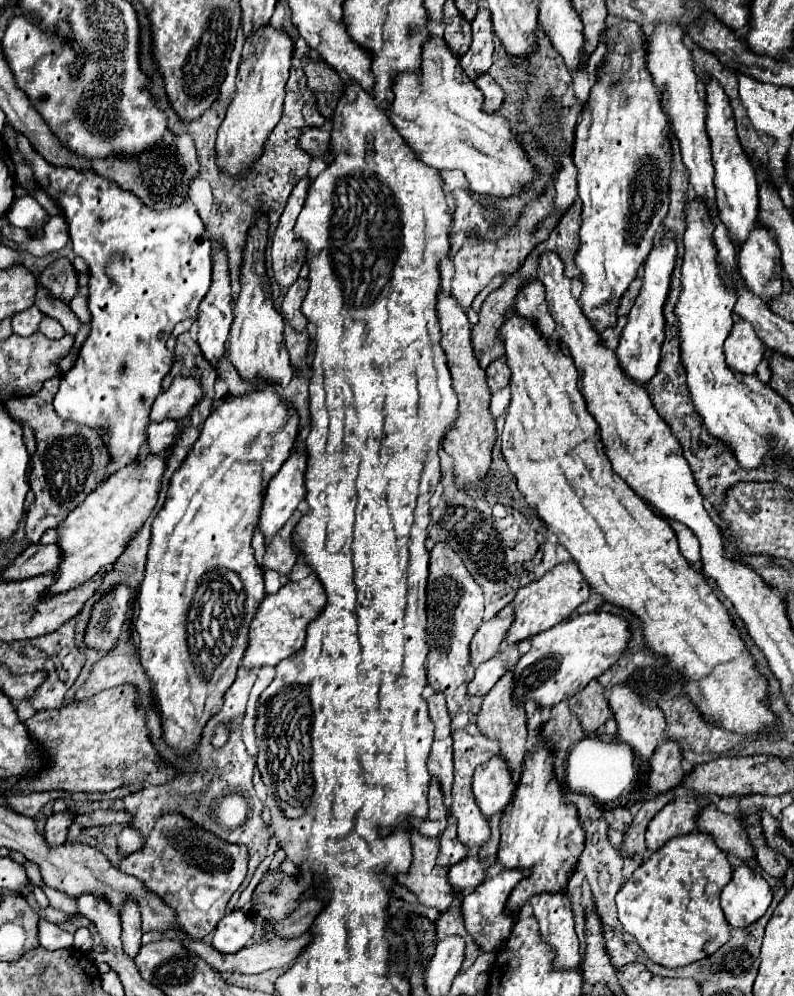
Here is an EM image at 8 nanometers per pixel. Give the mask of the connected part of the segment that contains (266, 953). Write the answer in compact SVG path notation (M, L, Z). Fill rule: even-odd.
M302 934L300 938L294 938L294 940L272 938L272 940L262 942L262 938L260 938L260 940L252 940L250 946L244 946L244 948L238 950L236 954L222 954L222 952L214 950L214 946L206 944L206 942L202 942L202 940L192 940L192 938L182 940L182 944L184 944L192 954L196 954L198 958L202 958L202 960L208 962L210 966L214 966L218 972L226 972L226 974L232 974L232 972L260 974L260 972L264 972L264 970L272 970L272 968L288 966L288 964L292 964L292 960L300 954L300 950L306 946L306 942L310 942L310 934Z

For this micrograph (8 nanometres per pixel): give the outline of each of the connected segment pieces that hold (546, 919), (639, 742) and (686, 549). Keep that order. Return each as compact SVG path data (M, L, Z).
M538 894L530 900L534 908L534 918L540 924L540 936L554 952L552 966L560 968L580 968L580 942L574 932L574 916L570 900L562 894Z
M614 686L610 692L610 708L618 722L618 736L640 758L652 758L664 740L666 720L658 708L650 708L628 686Z
M668 520L670 522L670 526L676 530L676 534L678 534L678 542L680 542L680 550L684 552L684 556L688 556L688 560L692 562L692 564L696 564L698 560L700 560L700 546L698 546L698 540L696 540L696 536L684 526L684 524L674 524L674 520Z

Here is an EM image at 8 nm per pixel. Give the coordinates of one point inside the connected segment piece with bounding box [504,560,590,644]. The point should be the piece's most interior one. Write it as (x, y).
(544, 603)

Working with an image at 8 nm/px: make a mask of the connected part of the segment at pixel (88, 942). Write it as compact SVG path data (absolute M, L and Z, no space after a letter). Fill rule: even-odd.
M78 928L74 934L74 948L78 950L90 950L92 948L92 936L88 928Z

